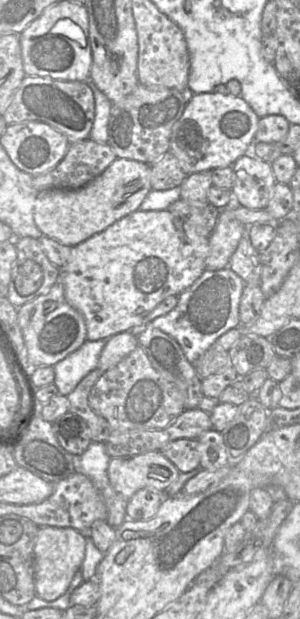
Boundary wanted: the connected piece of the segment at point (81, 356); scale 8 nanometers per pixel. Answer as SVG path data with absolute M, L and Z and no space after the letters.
M86 340L77 350L53 366L53 383L59 394L69 395L89 372L97 368L100 353L107 340Z

